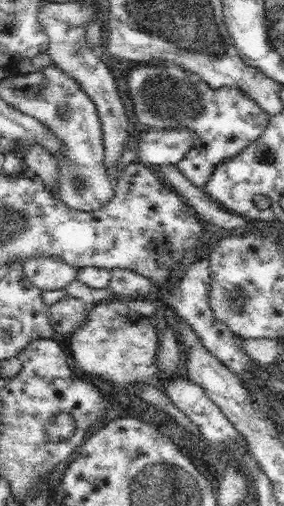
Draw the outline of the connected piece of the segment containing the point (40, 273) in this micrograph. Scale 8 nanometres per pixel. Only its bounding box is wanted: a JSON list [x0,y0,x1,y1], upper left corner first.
[21,257,79,291]

